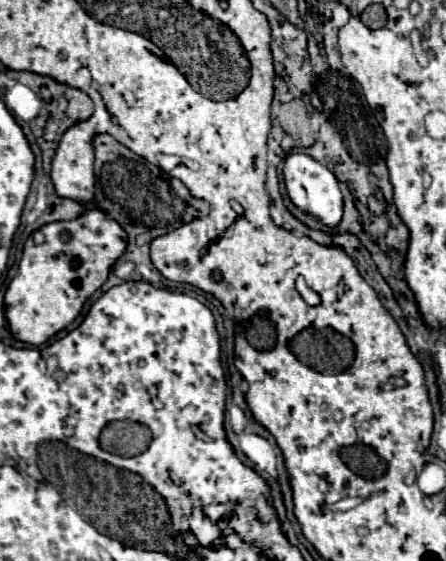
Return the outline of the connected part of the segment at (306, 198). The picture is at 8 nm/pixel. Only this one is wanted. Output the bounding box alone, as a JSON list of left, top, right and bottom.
[283,154,345,228]

